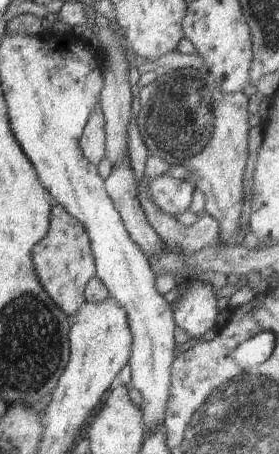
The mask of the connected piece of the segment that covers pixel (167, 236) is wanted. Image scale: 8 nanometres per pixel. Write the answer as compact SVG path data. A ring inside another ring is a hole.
M145 177L137 187L138 200L146 215L146 220L159 234L167 248L196 252L202 247L218 243L220 227L212 215L204 212L197 222L184 226L179 224L173 216L167 215L152 200Z

